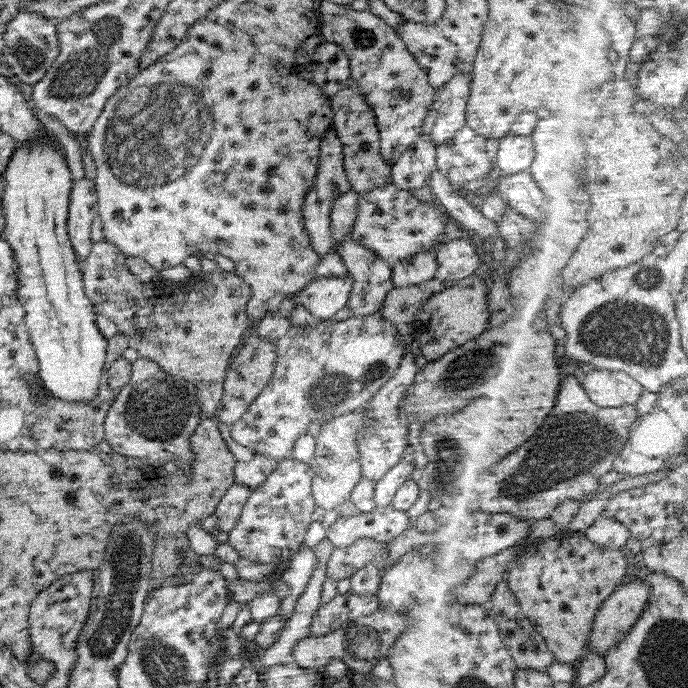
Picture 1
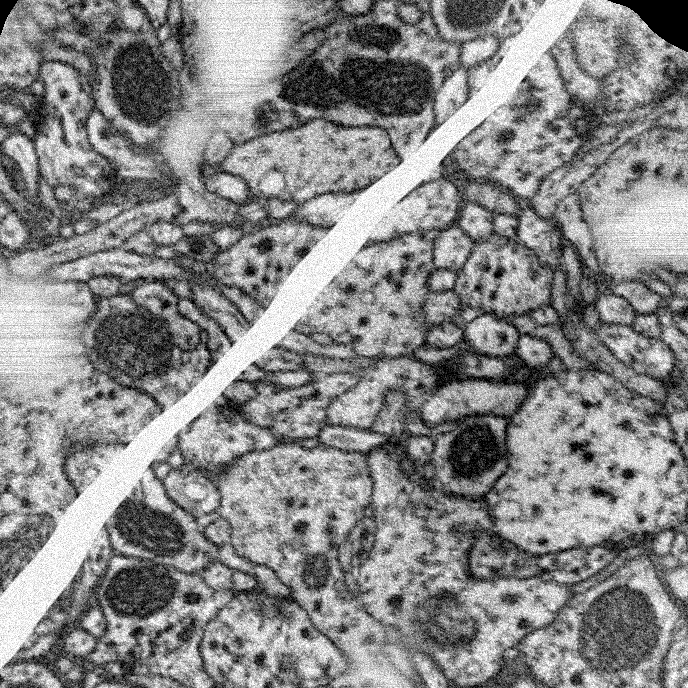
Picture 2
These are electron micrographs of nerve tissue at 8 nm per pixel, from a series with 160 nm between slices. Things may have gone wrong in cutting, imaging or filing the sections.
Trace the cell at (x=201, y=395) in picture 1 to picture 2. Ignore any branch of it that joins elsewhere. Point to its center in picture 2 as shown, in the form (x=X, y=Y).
(x=290, y=509)

